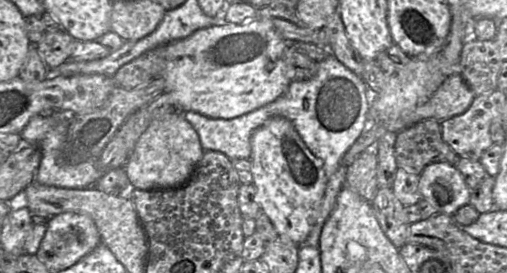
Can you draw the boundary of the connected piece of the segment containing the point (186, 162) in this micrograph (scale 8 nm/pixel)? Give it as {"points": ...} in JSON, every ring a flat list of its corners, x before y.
{"points":[[183,115,153,120,136,141,124,169,135,189,174,189,184,186,202,159,204,149,193,126]]}

